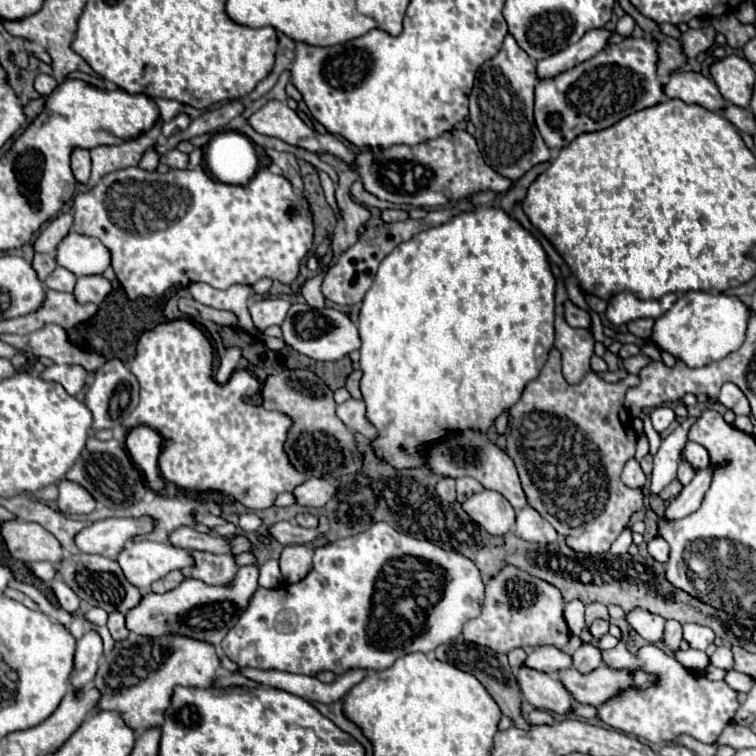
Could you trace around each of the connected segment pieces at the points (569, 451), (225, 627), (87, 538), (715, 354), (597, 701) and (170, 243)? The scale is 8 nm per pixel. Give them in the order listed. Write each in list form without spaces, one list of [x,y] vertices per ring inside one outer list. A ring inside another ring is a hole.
[[[551,349],[539,377],[525,385],[521,399],[509,409],[511,415],[505,451],[515,461],[527,503],[537,509],[559,535],[565,537],[573,551],[589,555],[607,553],[617,535],[629,525],[631,515],[643,507],[643,493],[639,489],[629,489],[619,479],[623,465],[635,455],[637,435],[633,431],[631,417],[627,417],[623,407],[627,389],[635,385],[639,385],[637,375],[627,375],[617,383],[607,383],[595,371],[589,371],[581,383],[569,385],[561,375],[561,353]],[[589,441],[595,443],[599,453],[589,453]]]
[[[243,565],[235,573],[235,581],[231,585],[207,585],[199,579],[185,579],[179,587],[169,593],[157,595],[147,593],[143,601],[127,613],[127,629],[137,635],[147,637],[161,637],[169,633],[187,635],[199,641],[213,643],[215,647],[221,645],[223,637],[229,629],[235,627],[235,621],[241,617],[243,609],[247,609],[255,589],[259,587],[259,567],[257,565]]]
[[[111,517],[95,521],[87,529],[83,529],[75,537],[75,543],[83,553],[99,553],[103,557],[115,559],[123,551],[125,543],[151,531],[155,531],[153,517]]]
[[[687,291],[681,293],[675,305],[655,321],[651,339],[673,357],[683,359],[689,367],[703,367],[713,361],[719,361],[739,349],[745,341],[749,321],[749,305],[745,305],[735,295],[725,293],[705,293],[705,291]]]
[[[601,665],[589,673],[579,673],[573,667],[561,669],[557,675],[575,701],[587,703],[593,707],[599,707],[607,699],[625,691],[627,687],[645,689],[653,683],[653,677],[645,671],[635,671],[635,673],[613,671],[605,665]]]
[[[127,167],[105,175],[95,189],[75,197],[73,231],[79,235],[97,237],[113,257],[113,269],[127,297],[163,299],[173,287],[187,287],[195,281],[205,281],[215,289],[227,289],[235,283],[253,285],[261,277],[293,283],[299,275],[299,265],[313,245],[313,217],[309,201],[295,195],[293,185],[283,175],[273,175],[261,169],[247,185],[225,185],[213,181],[205,169],[169,169],[165,175]]]

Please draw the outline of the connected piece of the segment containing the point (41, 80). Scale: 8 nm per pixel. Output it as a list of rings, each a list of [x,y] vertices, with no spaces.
[[[45,73],[37,75],[37,79],[35,79],[35,89],[37,89],[39,95],[47,97],[55,87],[57,87],[57,81],[55,81],[51,75],[45,75]]]

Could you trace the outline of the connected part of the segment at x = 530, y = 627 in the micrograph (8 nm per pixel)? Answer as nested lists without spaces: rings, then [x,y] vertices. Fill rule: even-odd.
[[[505,565],[487,585],[485,585],[485,601],[479,617],[471,619],[463,627],[463,637],[471,643],[489,647],[497,653],[509,653],[515,647],[537,647],[537,645],[555,645],[565,647],[571,639],[569,627],[563,617],[563,595],[547,581],[539,581],[539,577],[531,577],[515,565]],[[507,593],[523,593],[523,605],[513,607]]]

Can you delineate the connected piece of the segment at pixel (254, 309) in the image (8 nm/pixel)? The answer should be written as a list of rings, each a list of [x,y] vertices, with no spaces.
[[[269,297],[269,299],[259,299],[249,305],[249,313],[253,319],[253,325],[259,331],[265,331],[271,325],[281,325],[287,317],[287,309],[291,307],[289,301],[279,299],[279,297]]]

